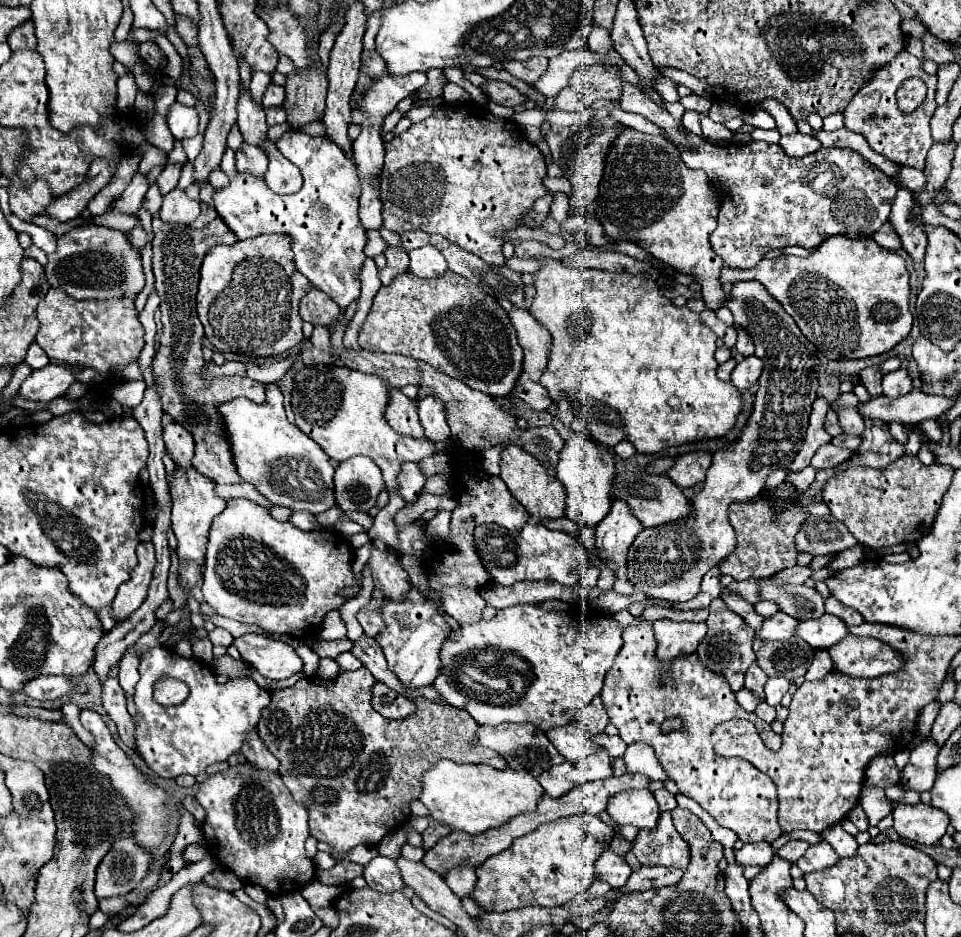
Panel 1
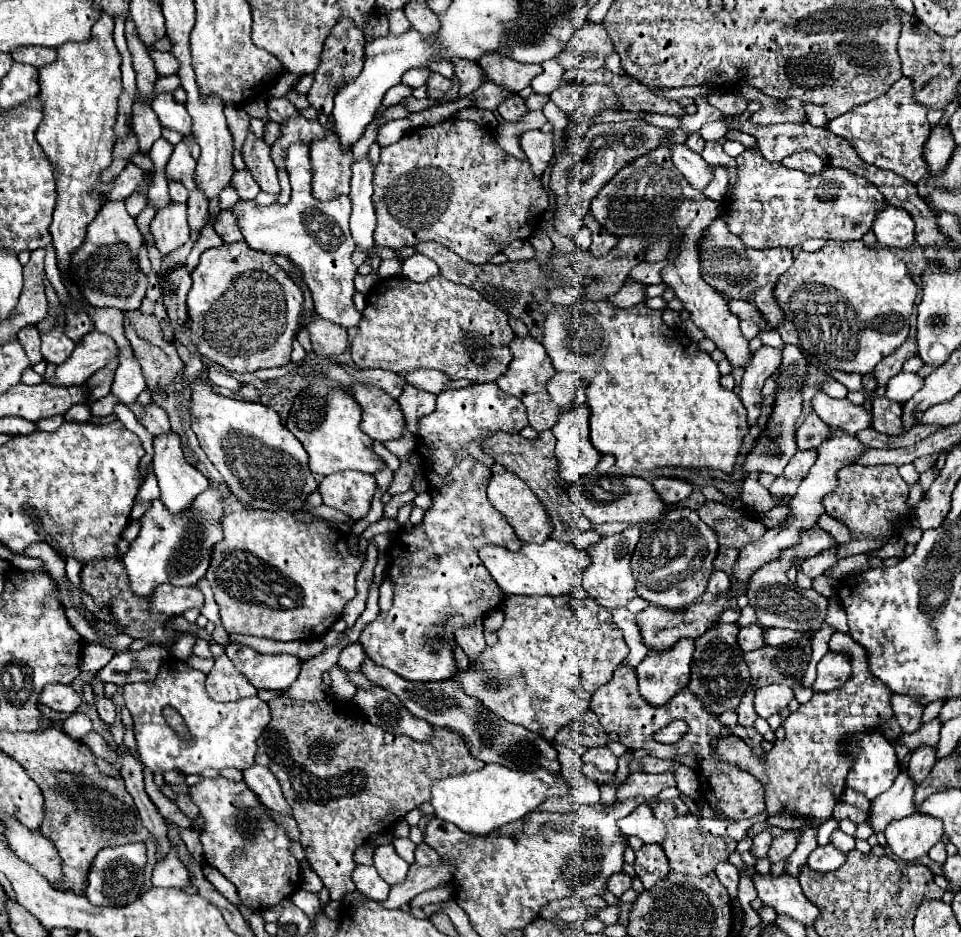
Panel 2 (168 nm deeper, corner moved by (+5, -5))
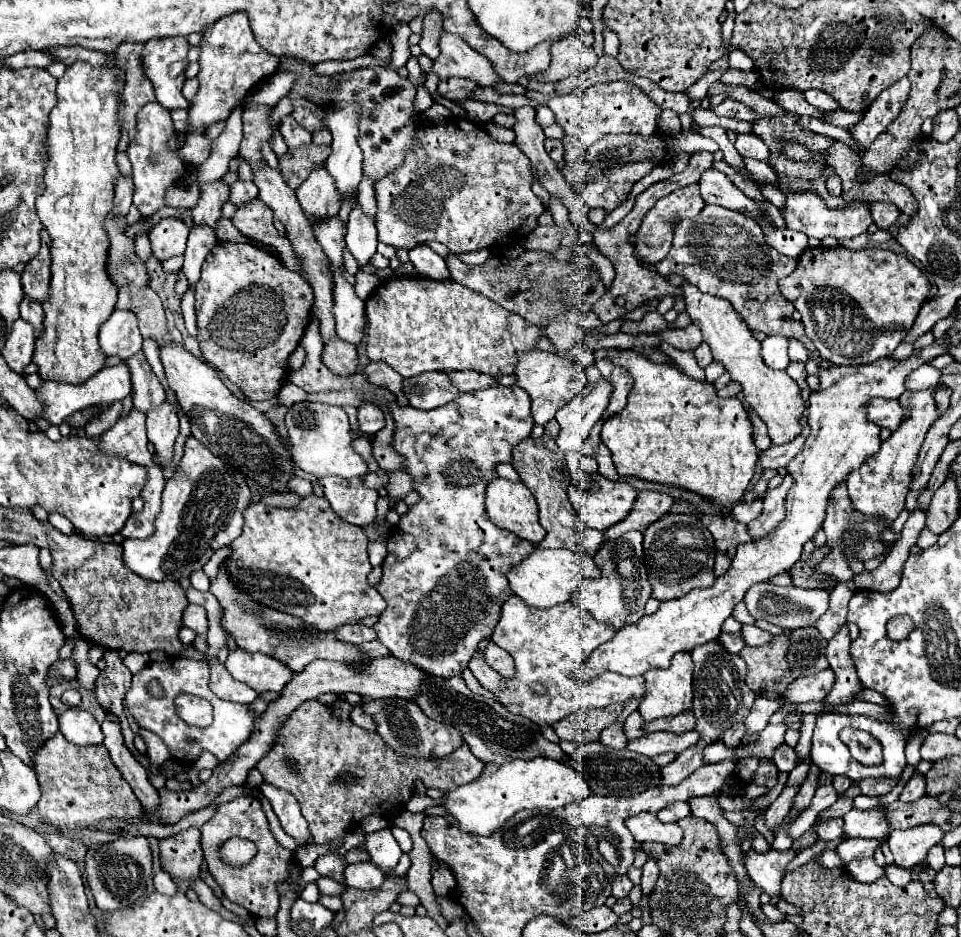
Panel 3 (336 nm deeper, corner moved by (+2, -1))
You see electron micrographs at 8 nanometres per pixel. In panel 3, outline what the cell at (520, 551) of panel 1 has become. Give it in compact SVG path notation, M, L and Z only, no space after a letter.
M534 548L530 556L526 556L520 564L512 566L506 572L512 592L536 608L550 608L570 600L570 596L578 590L582 578L598 578L598 576L600 568L594 564L592 556L584 552L572 552L566 548Z

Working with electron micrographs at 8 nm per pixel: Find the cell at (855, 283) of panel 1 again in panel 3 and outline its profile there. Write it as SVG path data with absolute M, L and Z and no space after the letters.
M808 248L798 258L796 270L780 280L780 292L802 314L806 336L814 342L820 356L836 366L848 366L850 362L872 364L890 356L912 328L920 306L928 298L928 290L926 276L906 256L882 248Z

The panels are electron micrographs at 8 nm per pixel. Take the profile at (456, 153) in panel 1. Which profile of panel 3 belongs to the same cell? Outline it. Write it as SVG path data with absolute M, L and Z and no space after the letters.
M452 118L446 120L444 124L430 124L430 126L422 126L416 130L414 138L420 142L412 152L406 154L406 160L388 176L384 176L382 180L376 182L376 202L378 202L378 212L376 212L376 228L378 228L378 240L384 244L390 244L394 248L414 248L418 244L436 240L442 242L452 254L464 254L464 252L474 252L474 250L482 250L482 248L492 248L500 242L504 242L508 236L518 234L520 226L522 226L522 242L524 238L538 226L538 216L544 212L544 202L530 190L532 184L532 170L530 170L530 160L526 160L526 154L522 154L522 150L516 148L516 144L500 144L496 142L486 130L482 130L480 126L476 126L470 120L462 120L462 118Z

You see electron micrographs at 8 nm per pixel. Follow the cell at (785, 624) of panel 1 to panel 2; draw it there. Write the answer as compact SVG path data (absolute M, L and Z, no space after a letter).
M753 624L749 628L741 628L739 634L737 634L737 644L743 652L751 652L751 650L757 650L763 646L763 630L761 626Z

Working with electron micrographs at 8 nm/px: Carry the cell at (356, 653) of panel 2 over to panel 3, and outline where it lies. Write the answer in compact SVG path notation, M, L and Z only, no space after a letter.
M370 640L370 642L362 642L358 644L360 652L364 652L366 656L370 658L382 658L382 656L388 656L388 648L382 646L378 640Z

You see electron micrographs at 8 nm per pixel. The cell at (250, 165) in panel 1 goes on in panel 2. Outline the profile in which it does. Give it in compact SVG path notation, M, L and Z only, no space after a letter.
M247 170L235 172L233 180L231 180L231 186L237 190L241 200L253 200L259 194L259 186L255 184L251 172L247 172Z

